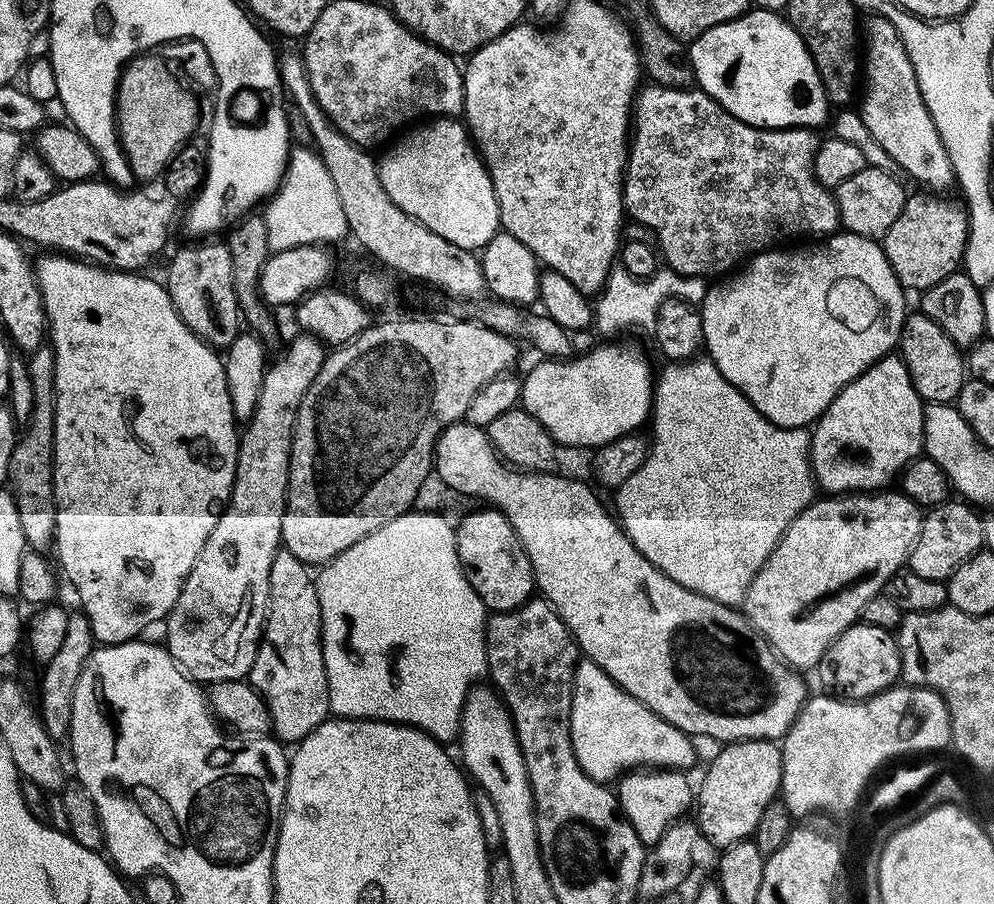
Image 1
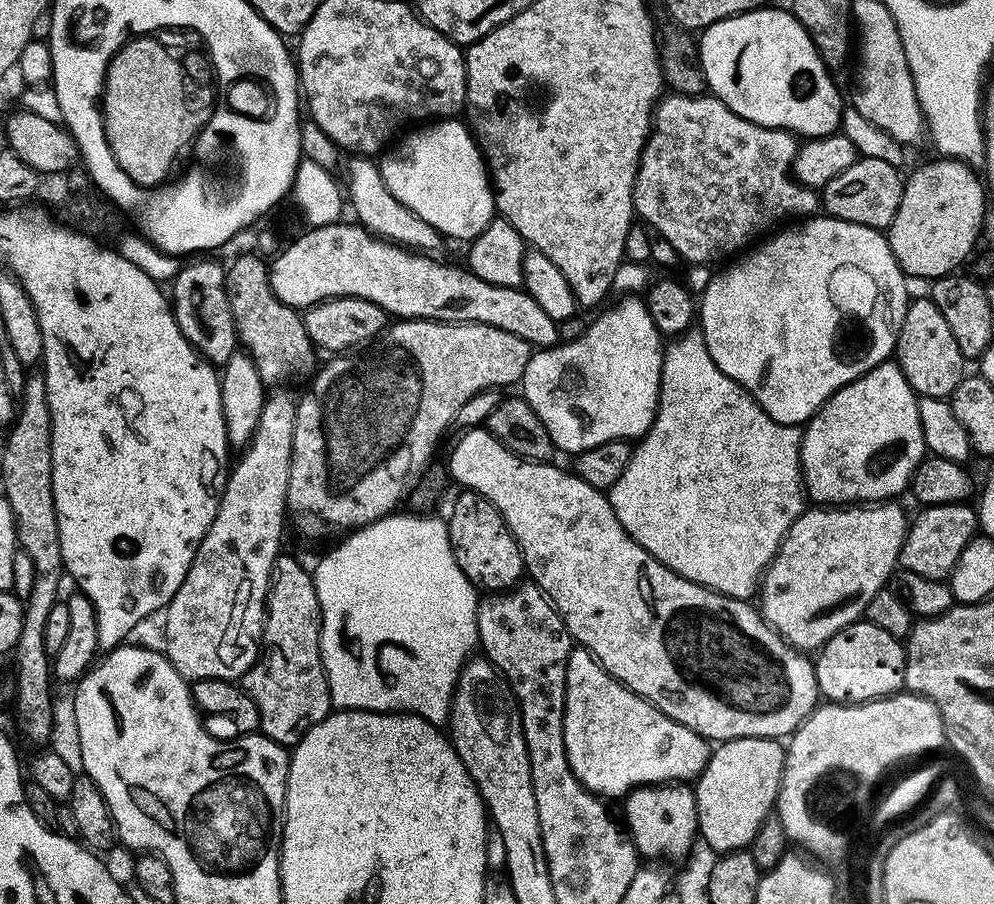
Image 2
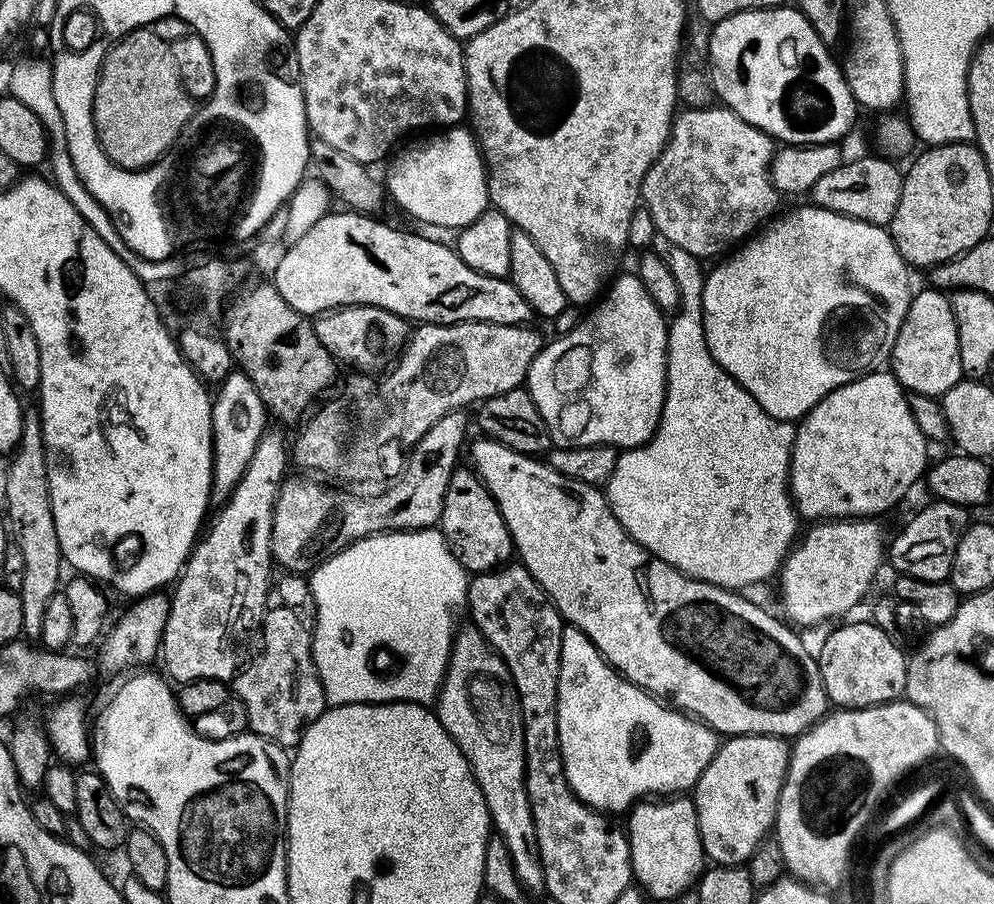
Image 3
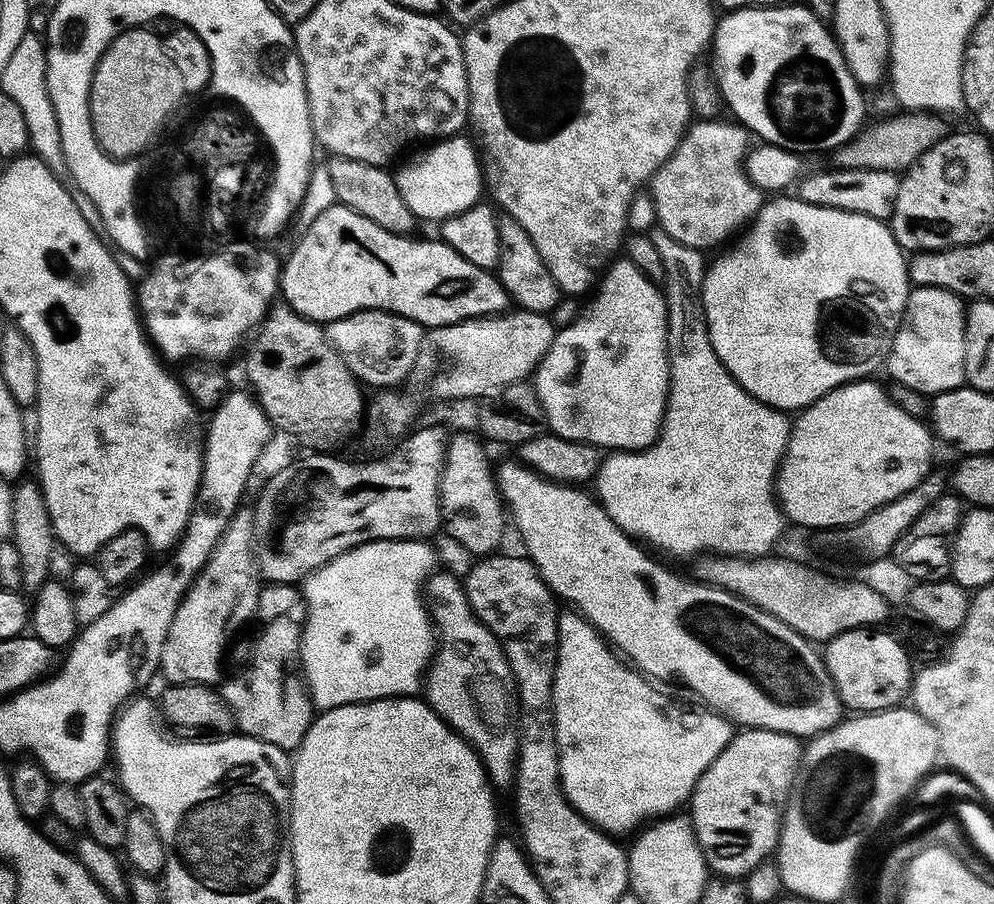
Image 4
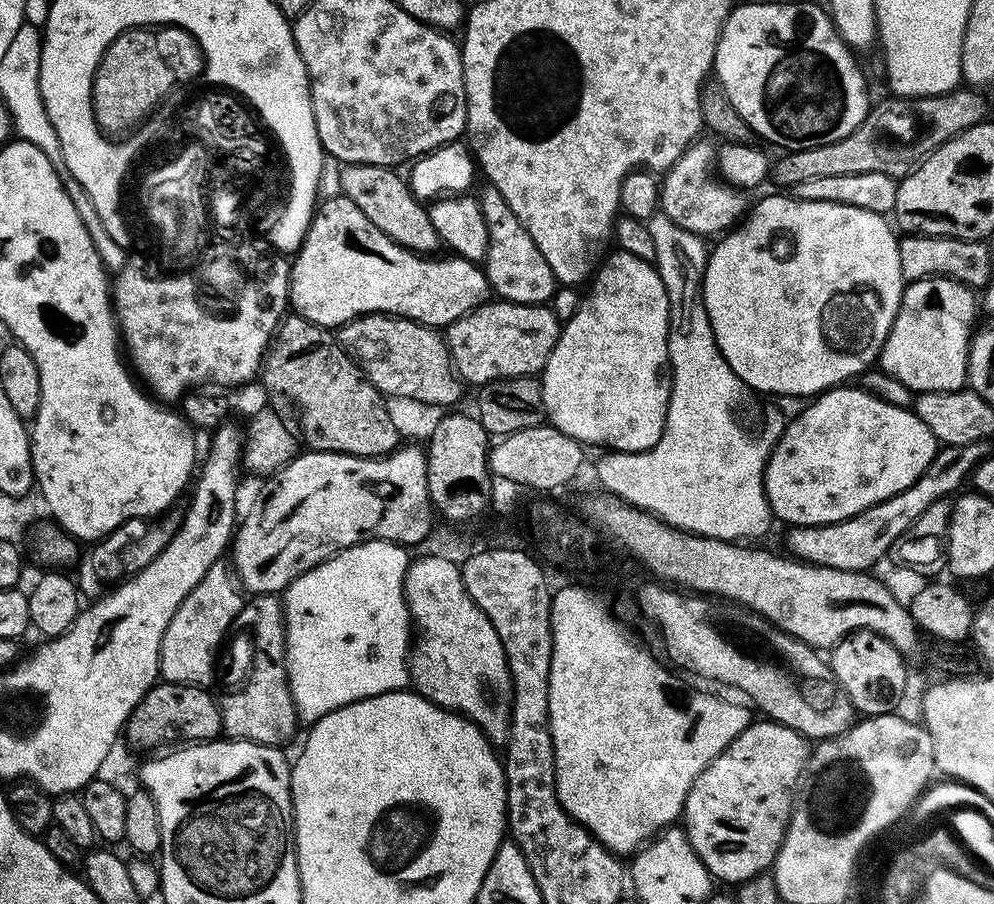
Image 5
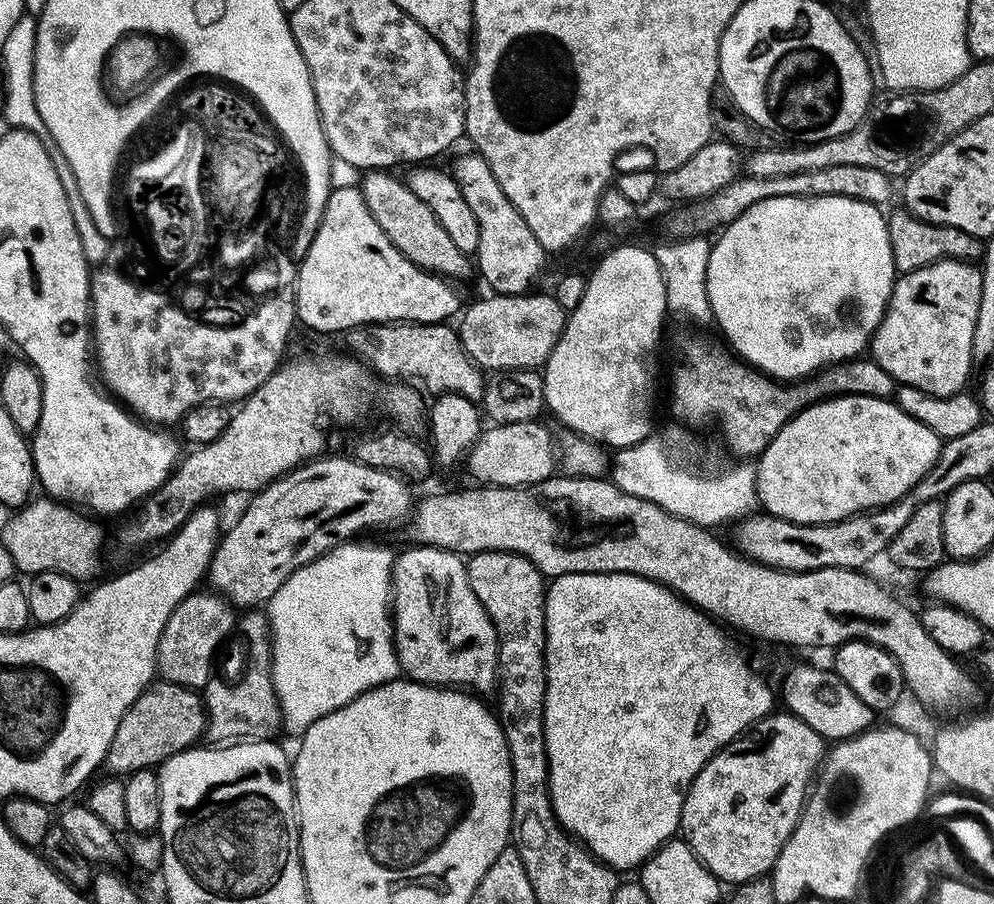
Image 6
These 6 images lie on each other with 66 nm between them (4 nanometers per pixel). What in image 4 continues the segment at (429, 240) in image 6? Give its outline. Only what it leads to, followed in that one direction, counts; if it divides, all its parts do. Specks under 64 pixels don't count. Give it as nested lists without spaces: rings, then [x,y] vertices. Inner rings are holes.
[[[344,156],[329,157],[326,163],[339,203],[362,214],[363,217],[370,218],[372,222],[382,226],[383,229],[400,235],[407,235],[413,231],[416,217],[406,206],[405,200],[397,190],[395,177],[385,167],[360,163],[354,159],[346,159]]]

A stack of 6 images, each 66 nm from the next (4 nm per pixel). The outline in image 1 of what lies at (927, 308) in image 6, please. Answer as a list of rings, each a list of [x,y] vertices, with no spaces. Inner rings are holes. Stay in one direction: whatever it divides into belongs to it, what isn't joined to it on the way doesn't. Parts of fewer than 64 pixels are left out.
[[[913,311],[904,321],[904,329],[900,332],[898,355],[908,367],[914,390],[920,399],[928,404],[950,404],[955,401],[957,394],[962,390],[966,379],[966,360],[962,350],[934,322],[934,318],[925,316],[923,312]]]

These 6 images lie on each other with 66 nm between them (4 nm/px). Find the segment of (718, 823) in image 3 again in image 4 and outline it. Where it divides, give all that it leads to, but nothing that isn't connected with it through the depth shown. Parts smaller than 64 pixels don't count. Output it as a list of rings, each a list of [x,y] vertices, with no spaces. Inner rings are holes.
[[[745,728],[737,731],[731,742],[710,762],[710,766],[700,775],[700,781],[696,783],[696,789],[692,791],[690,797],[690,823],[696,832],[696,841],[700,844],[700,849],[704,855],[704,860],[708,863],[709,869],[720,878],[743,878],[747,876],[754,866],[765,863],[775,853],[780,842],[780,830],[784,819],[784,809],[788,803],[788,791],[792,788],[792,779],[796,776],[796,769],[800,767],[800,753],[802,744],[797,737],[788,732],[775,732],[774,730],[762,730],[761,728]]]

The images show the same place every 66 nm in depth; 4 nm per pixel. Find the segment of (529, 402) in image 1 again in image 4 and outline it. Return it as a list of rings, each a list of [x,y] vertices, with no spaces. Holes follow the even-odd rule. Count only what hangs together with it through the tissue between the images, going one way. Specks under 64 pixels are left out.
[[[626,258],[609,263],[606,271],[599,277],[595,292],[596,297],[589,304],[583,305],[580,317],[570,326],[557,331],[550,350],[534,373],[534,387],[540,405],[544,407],[547,427],[555,435],[567,440],[580,440],[584,444],[595,444],[601,450],[643,450],[651,446],[659,436],[660,427],[664,425],[664,408],[668,404],[668,302],[664,298],[661,285]]]

